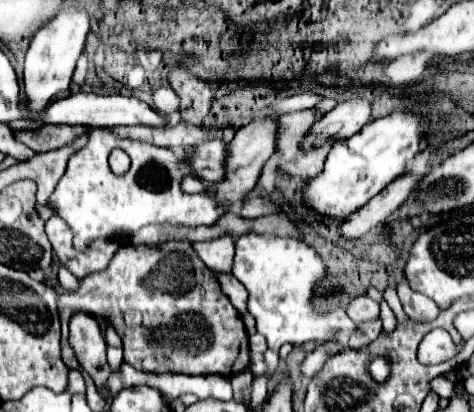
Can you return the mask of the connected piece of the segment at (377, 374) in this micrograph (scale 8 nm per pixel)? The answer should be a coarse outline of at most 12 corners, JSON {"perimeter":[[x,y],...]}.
{"perimeter":[[375,357],[369,365],[371,377],[381,383],[389,375],[387,361]]}

